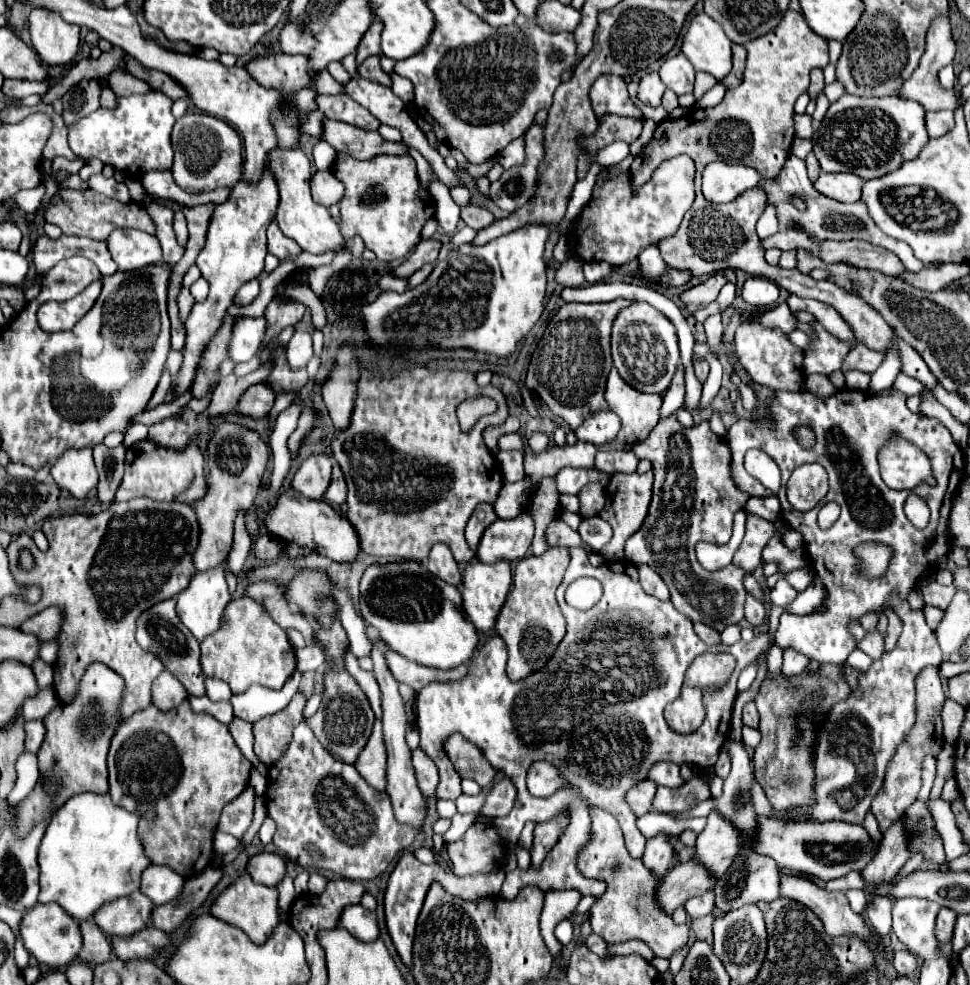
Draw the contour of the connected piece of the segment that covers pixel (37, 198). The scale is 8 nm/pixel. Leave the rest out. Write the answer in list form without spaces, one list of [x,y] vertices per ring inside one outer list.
[[[41,183],[34,189],[19,191],[13,196],[13,206],[26,213],[34,213],[40,208],[41,199],[44,193],[44,183]]]

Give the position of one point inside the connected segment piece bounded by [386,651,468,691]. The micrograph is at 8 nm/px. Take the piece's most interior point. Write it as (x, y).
(405, 671)

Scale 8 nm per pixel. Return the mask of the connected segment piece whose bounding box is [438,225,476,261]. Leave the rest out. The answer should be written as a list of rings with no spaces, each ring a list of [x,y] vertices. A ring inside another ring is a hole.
[[[468,225],[464,227],[464,229],[460,229],[460,231],[456,231],[454,235],[452,235],[452,239],[442,247],[442,251],[440,251],[440,257],[438,257],[438,261],[442,261],[444,257],[448,257],[450,255],[450,251],[454,249],[454,247],[460,247],[462,243],[470,243],[472,239],[476,237],[476,231],[474,229],[470,229]]]

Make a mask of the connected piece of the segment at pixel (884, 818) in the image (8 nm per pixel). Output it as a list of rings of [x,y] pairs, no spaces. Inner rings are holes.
[[[926,667],[916,679],[916,713],[918,713],[916,725],[912,727],[912,731],[906,737],[906,741],[898,747],[896,754],[892,758],[892,763],[890,763],[890,767],[886,771],[884,789],[876,795],[876,799],[872,803],[872,811],[874,811],[874,817],[876,817],[878,827],[880,827],[882,833],[902,817],[902,813],[906,811],[906,807],[910,807],[910,803],[916,801],[916,795],[920,791],[923,758],[927,755],[937,757],[942,751],[944,737],[942,737],[940,711],[942,711],[944,699],[946,697],[944,697],[944,691],[942,691],[938,667]]]

